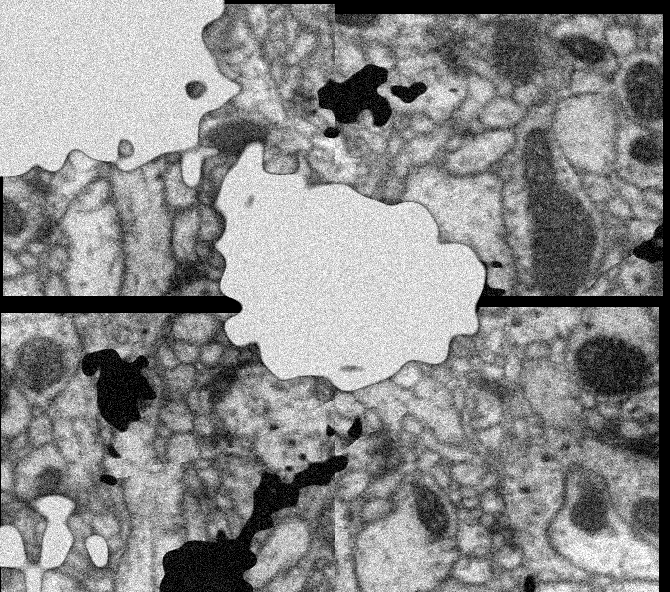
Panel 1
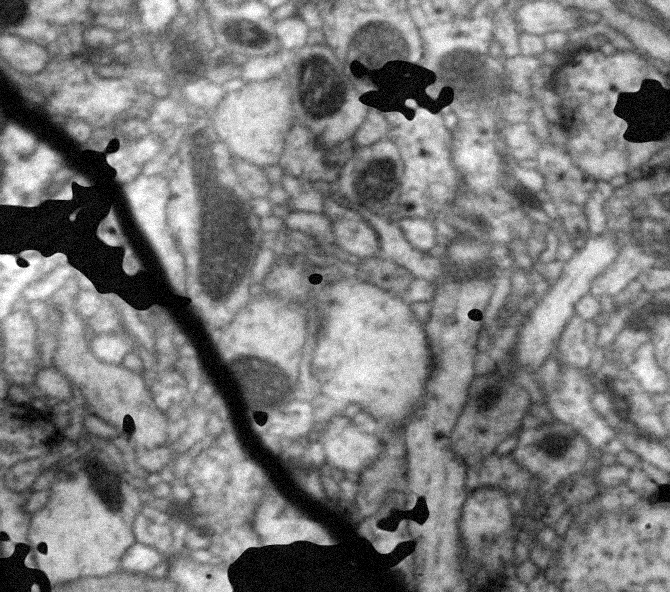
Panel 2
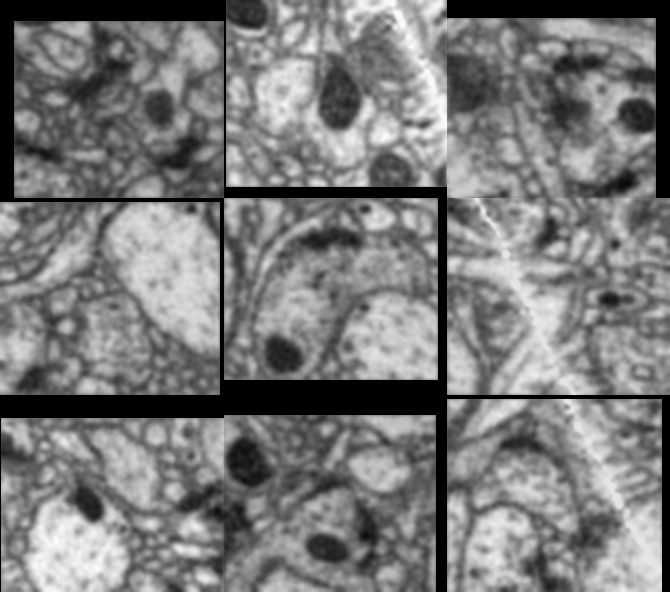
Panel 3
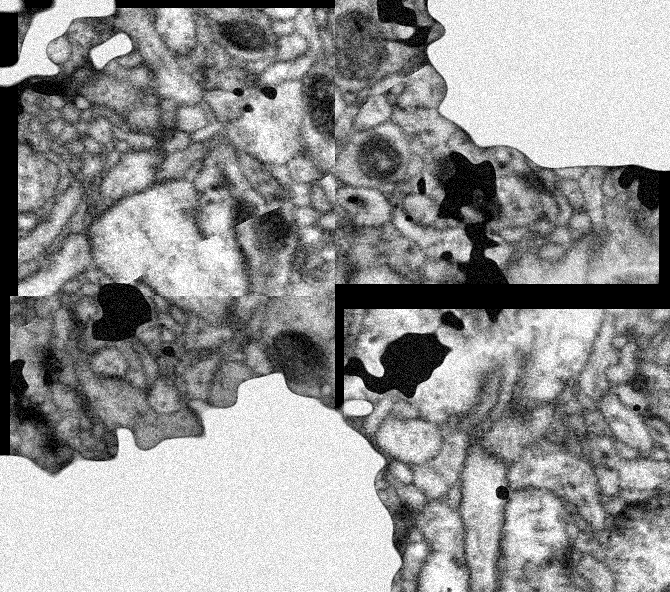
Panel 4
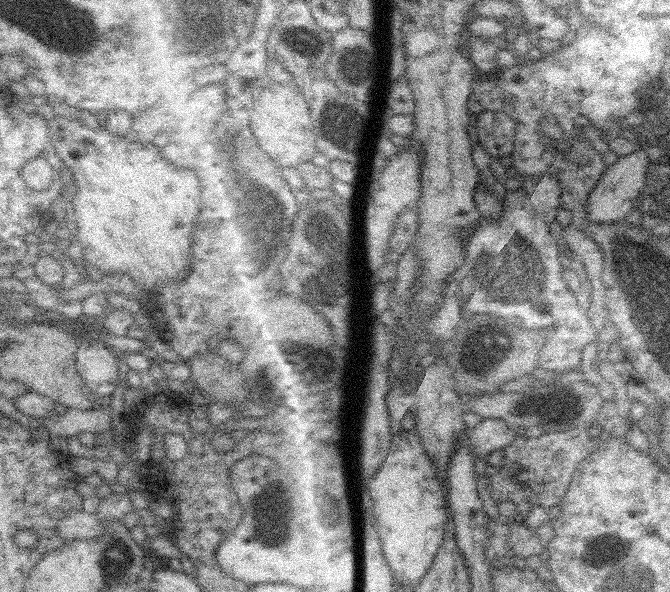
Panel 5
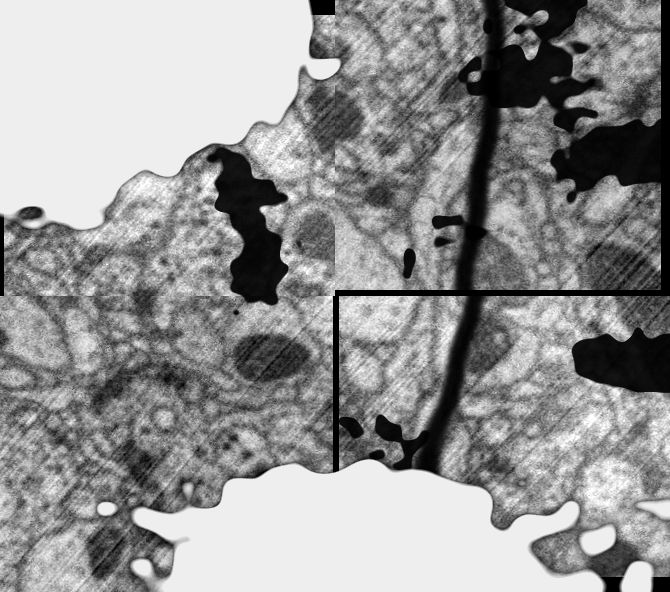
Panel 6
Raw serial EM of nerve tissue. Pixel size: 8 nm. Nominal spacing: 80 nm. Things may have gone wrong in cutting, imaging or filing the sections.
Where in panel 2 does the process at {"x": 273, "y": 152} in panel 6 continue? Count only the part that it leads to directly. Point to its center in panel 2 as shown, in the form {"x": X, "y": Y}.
{"x": 254, "y": 122}

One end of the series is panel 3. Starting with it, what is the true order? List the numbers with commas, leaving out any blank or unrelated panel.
3, 4, 2, 1, 5, 6

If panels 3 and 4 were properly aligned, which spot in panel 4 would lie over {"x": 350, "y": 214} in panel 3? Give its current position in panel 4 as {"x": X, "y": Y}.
{"x": 349, "y": 205}

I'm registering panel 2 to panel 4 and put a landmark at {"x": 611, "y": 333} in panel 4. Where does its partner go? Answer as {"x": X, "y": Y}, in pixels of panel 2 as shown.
{"x": 578, "y": 336}

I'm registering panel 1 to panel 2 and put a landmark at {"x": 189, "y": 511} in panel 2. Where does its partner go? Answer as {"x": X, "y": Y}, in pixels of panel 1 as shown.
{"x": 508, "y": 529}

